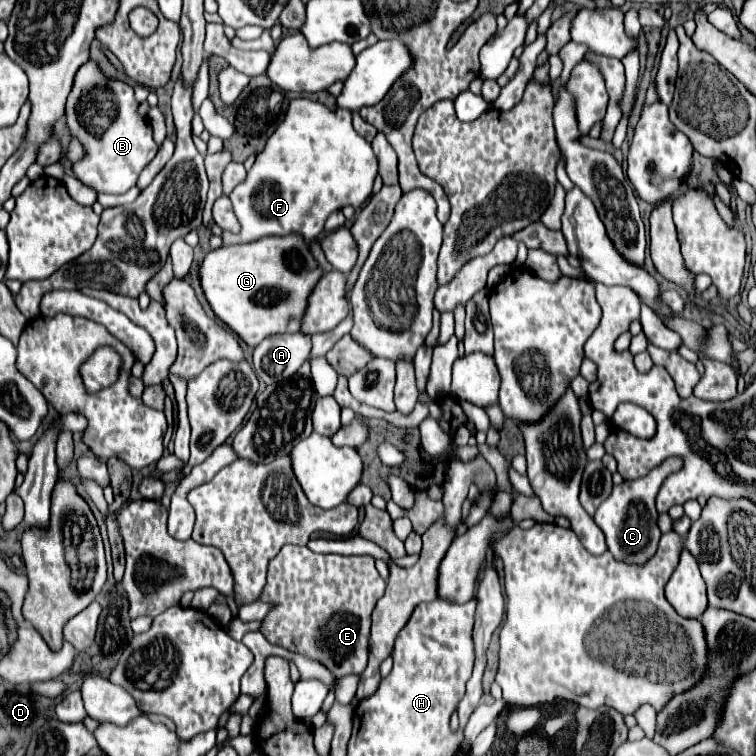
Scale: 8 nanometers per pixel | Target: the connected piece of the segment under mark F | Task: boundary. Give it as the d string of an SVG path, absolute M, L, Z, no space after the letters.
M292 99L284 123L280 123L280 127L270 135L264 151L258 153L246 179L240 185L236 185L236 191L230 193L234 215L238 217L242 229L238 235L222 231L222 243L224 245L250 243L268 235L290 235L290 233L298 233L306 243L310 243L322 233L324 221L330 213L346 205L354 205L358 209L368 201L376 173L378 163L376 157L372 155L372 147L364 137L360 137L354 131L350 111L344 109L330 111L326 105L310 99Z

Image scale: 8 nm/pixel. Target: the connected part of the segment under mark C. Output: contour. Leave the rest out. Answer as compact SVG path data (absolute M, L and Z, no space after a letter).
M668 459L664 461L664 465L652 469L646 477L640 477L634 481L622 481L620 485L612 487L610 497L596 509L594 521L608 535L608 551L616 559L626 563L646 563L656 553L658 541L662 535L656 525L656 519L658 519L658 511L654 505L656 491L660 489L664 475L678 469L680 469L680 459Z

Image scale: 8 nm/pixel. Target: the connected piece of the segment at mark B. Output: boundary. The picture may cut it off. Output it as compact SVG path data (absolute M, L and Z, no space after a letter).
M88 59L74 77L66 101L66 127L70 137L78 139L84 147L82 159L72 163L72 173L94 191L126 193L158 153L158 145L152 139L152 125L148 117L138 113L134 89L124 81L106 77L94 59Z

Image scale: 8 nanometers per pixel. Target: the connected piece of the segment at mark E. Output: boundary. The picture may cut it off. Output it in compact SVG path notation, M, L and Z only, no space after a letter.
M288 545L272 559L260 601L272 605L260 633L288 651L322 663L336 679L364 671L372 607L384 595L384 579L370 555L320 555L308 547Z

